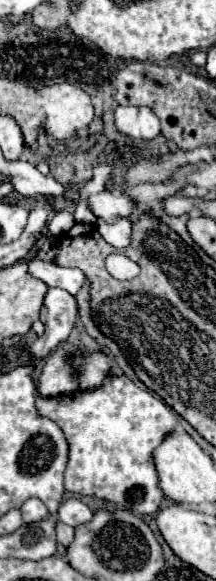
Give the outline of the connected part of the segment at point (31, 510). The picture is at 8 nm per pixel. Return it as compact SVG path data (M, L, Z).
M28 498L24 504L22 504L22 518L24 522L38 522L38 520L44 520L48 516L48 508L44 506L42 500L38 498Z

